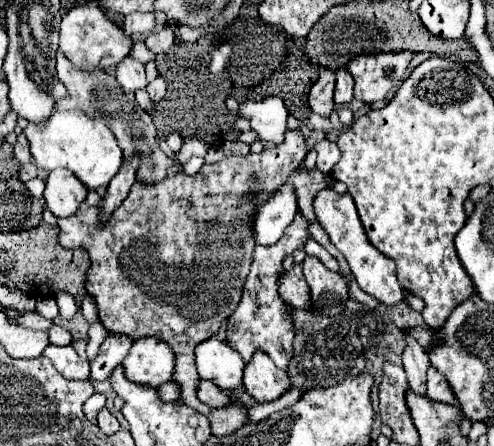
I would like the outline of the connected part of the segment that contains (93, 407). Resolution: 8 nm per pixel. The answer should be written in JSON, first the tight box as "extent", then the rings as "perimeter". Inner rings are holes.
{"extent":[84,392,105,424],"perimeter":[[[99,392],[92,394],[92,396],[84,402],[84,410],[88,412],[88,420],[90,420],[92,424],[96,424],[96,414],[105,407],[105,403],[105,396]]]}

